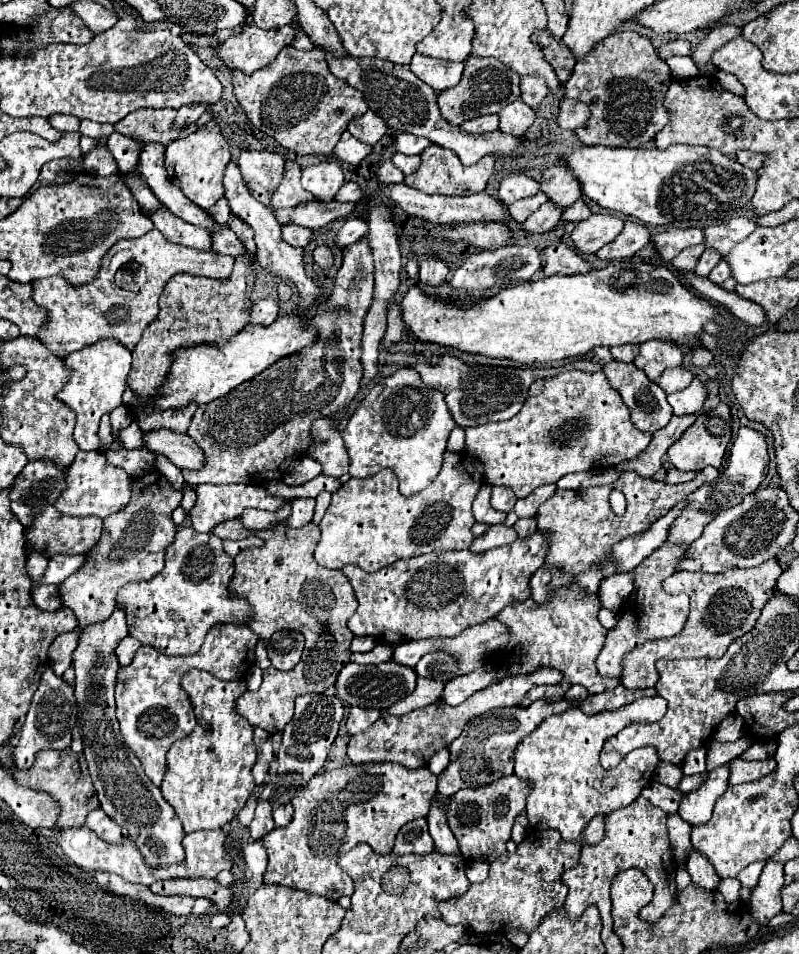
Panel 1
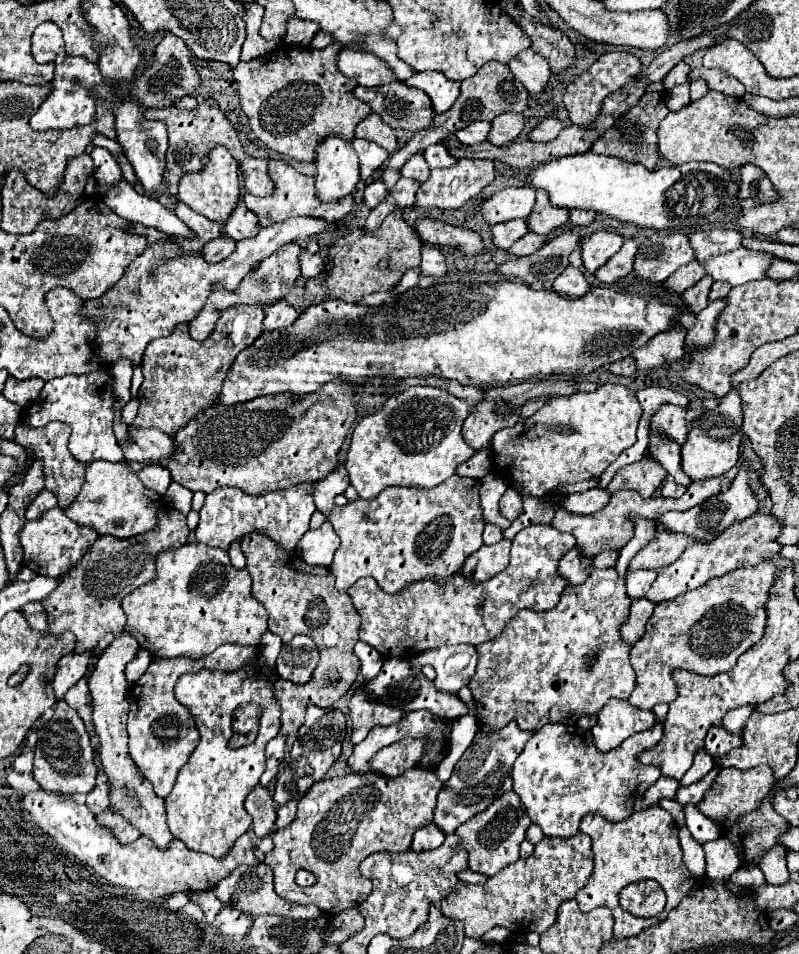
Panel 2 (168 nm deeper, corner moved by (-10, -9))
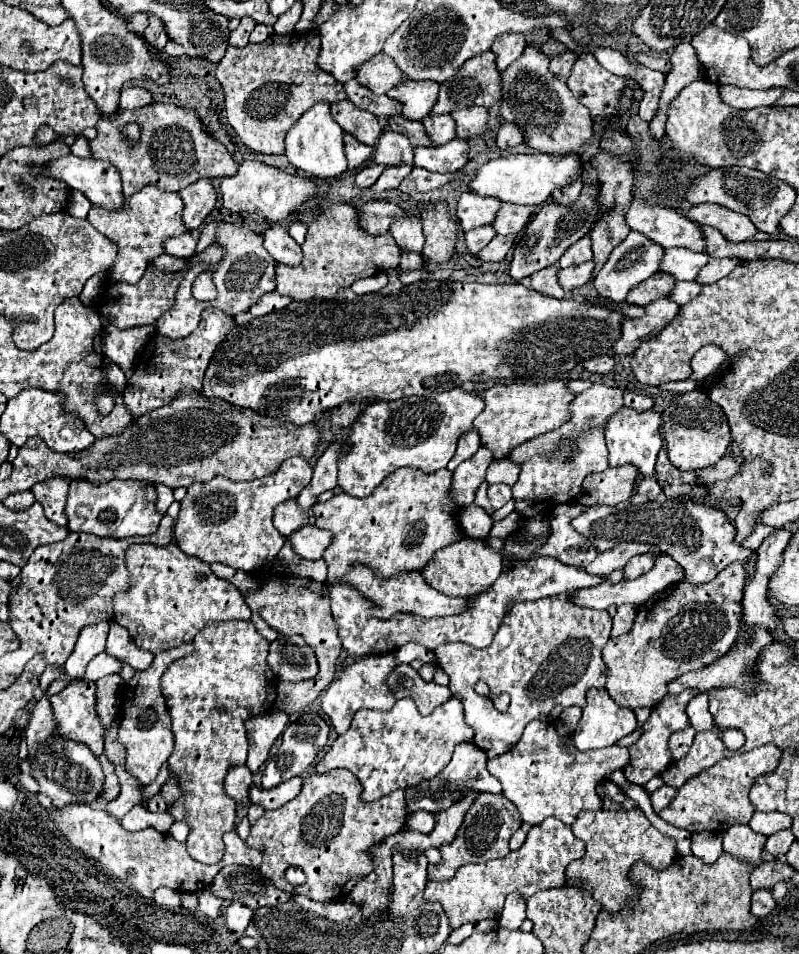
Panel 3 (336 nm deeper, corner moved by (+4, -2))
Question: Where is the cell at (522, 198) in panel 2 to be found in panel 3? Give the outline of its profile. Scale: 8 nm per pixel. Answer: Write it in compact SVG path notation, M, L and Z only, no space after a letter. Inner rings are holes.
M468 190L458 200L458 218L462 224L462 230L470 230L476 226L492 224L494 216L500 210L500 200L494 196L478 196L476 192Z

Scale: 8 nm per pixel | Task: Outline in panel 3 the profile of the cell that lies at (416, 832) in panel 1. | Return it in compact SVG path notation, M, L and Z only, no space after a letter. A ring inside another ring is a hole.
M416 810L408 816L406 820L406 828L408 830L416 830L416 832L422 832L422 834L428 834L432 832L434 828L434 816L426 810Z

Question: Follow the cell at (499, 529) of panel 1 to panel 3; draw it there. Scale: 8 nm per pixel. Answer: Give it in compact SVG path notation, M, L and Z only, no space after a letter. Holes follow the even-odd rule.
M462 538L458 544L450 544L438 550L434 554L434 560L430 560L430 564L422 570L422 576L432 588L444 592L446 596L470 596L494 584L498 572L502 572L502 556L492 546L488 546L486 540Z

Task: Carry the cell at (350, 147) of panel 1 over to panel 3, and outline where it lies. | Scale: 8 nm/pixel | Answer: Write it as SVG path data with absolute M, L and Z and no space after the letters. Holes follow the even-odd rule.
M344 134L344 152L346 152L346 158L348 158L348 170L356 170L370 158L372 148L358 142L354 136Z

